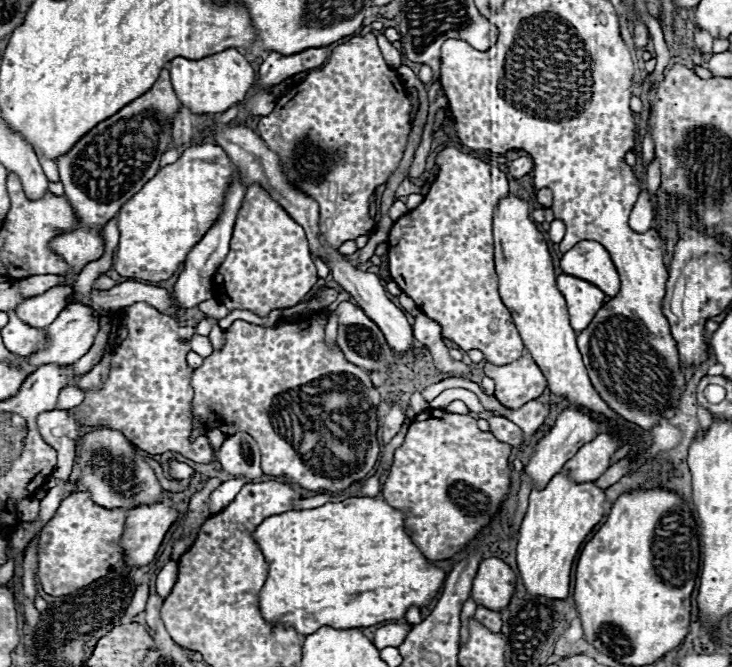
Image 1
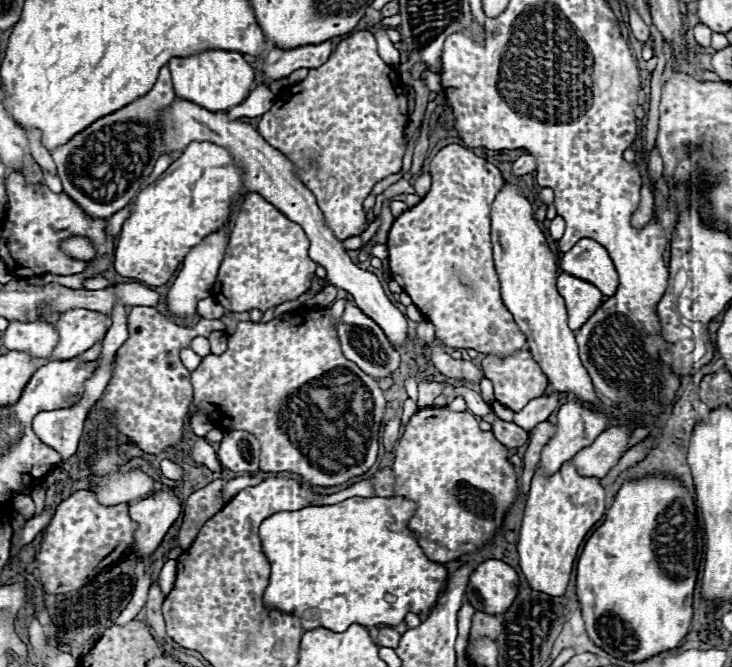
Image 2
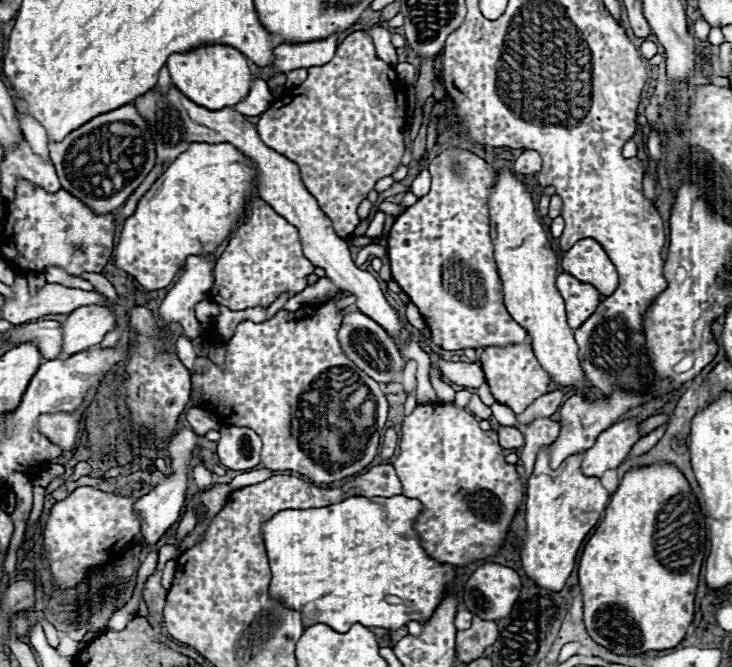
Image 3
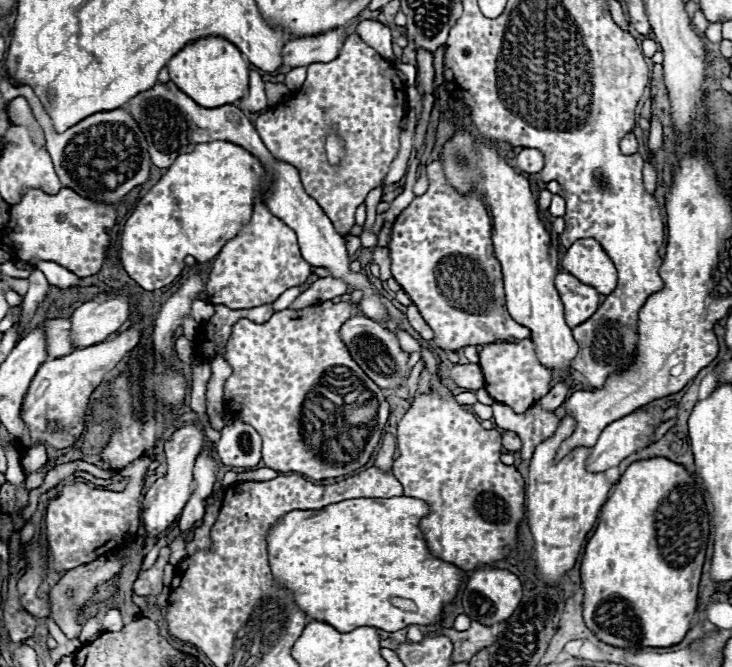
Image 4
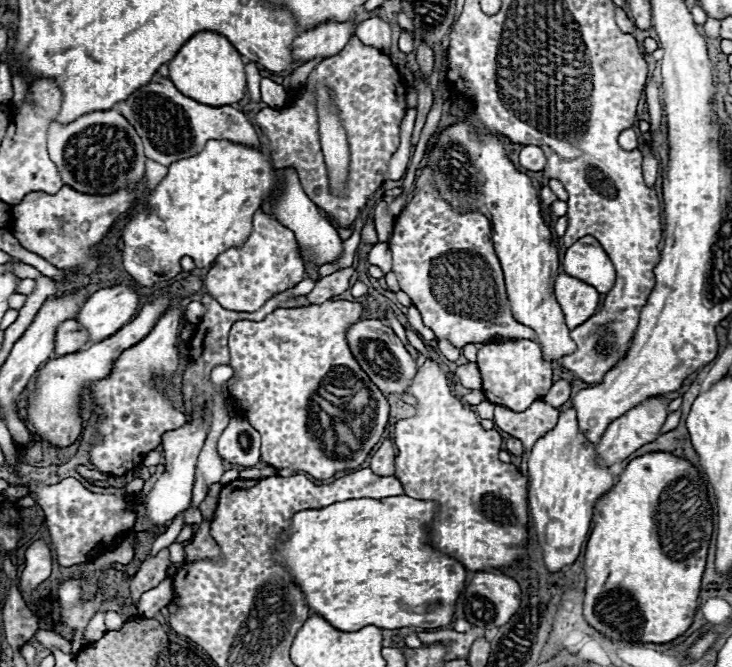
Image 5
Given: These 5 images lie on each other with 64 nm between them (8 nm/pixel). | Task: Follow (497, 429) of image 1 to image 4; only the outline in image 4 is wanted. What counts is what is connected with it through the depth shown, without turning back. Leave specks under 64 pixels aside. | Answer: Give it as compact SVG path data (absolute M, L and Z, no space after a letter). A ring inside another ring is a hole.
M500 430L502 432L502 446L510 452L516 452L522 448L522 440L518 438L516 432L510 432L510 430Z

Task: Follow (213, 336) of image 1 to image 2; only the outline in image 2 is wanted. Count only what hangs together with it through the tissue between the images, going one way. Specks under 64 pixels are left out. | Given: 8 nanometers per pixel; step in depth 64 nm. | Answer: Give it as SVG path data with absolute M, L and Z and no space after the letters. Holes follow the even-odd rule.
M218 330L208 336L210 346L212 346L212 354L222 354L226 350L226 338L228 336L224 332L218 332Z

